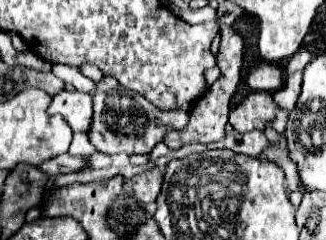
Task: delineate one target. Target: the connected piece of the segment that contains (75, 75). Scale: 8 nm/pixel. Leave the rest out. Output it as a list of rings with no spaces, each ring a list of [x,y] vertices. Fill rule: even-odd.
[[[54,64],[54,66],[52,66],[52,72],[54,72],[60,80],[64,80],[66,84],[74,86],[76,90],[90,92],[90,94],[96,92],[96,82],[90,80],[90,78],[86,78],[78,68],[72,68],[72,66],[66,66],[66,64]]]

